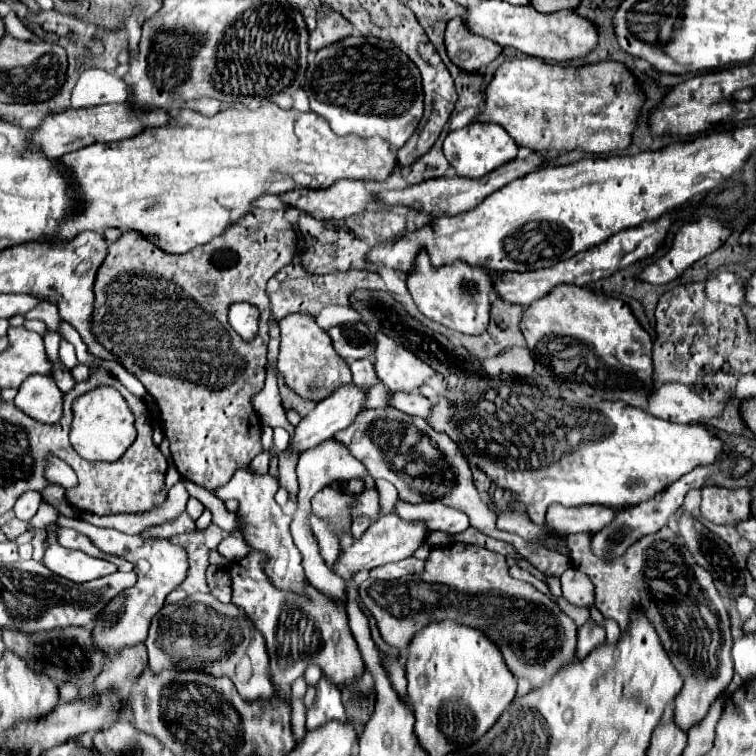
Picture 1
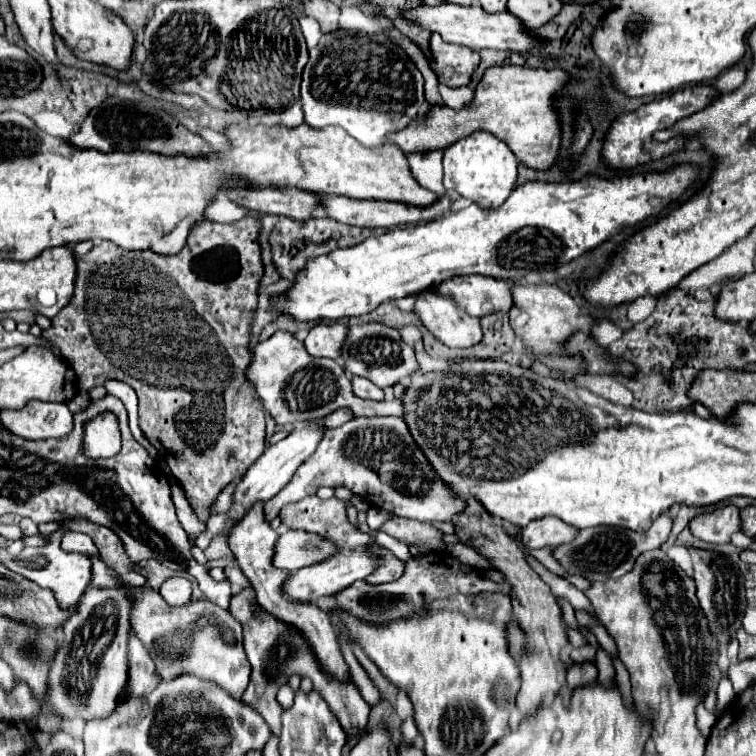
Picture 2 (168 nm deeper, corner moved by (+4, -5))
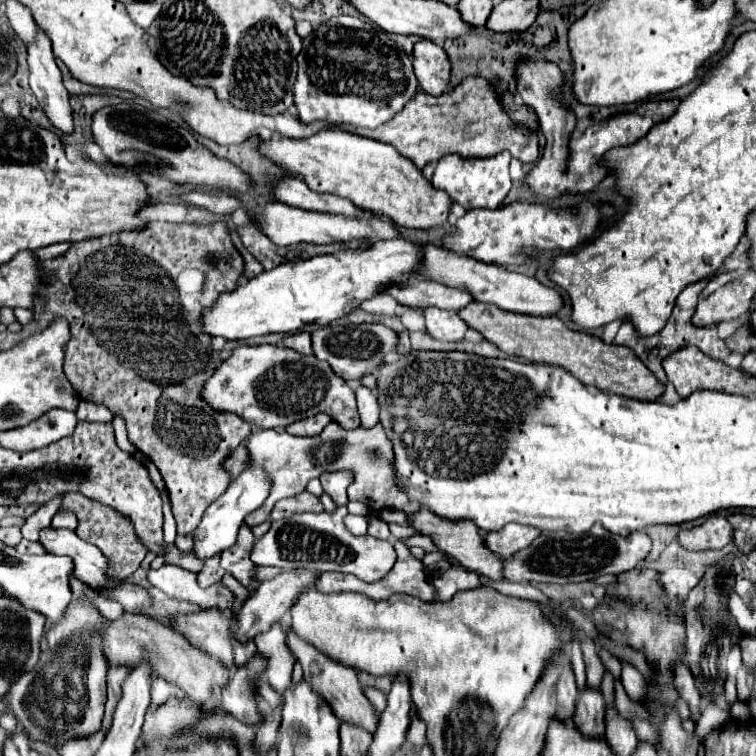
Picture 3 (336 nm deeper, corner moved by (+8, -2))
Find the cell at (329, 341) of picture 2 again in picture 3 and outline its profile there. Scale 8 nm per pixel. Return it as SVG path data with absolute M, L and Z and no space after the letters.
M297 331L293 335L289 335L285 341L283 341L285 347L289 349L295 349L303 355L313 355L313 349L311 349L311 333L307 331Z

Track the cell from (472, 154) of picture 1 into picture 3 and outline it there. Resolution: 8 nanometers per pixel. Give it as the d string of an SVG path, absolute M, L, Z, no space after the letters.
M505 151L493 157L459 157L455 153L445 155L437 161L431 185L445 191L455 203L463 205L465 209L497 209L511 189L509 161L511 155Z

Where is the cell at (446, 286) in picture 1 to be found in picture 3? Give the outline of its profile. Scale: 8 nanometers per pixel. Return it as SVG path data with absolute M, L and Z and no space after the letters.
M437 307L425 309L427 333L439 341L461 341L467 333L467 323L457 313L447 313Z

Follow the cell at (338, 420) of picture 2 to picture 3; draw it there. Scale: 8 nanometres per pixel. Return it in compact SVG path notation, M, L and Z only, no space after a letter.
M317 413L315 417L309 417L309 419L301 419L297 423L291 423L285 431L291 433L291 435L317 435L331 421L333 419L327 413Z

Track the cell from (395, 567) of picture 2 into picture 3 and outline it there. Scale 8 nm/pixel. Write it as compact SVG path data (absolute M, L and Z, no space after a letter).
M337 506L337 511L333 515L329 515L325 511L323 513L299 513L289 519L273 521L271 529L261 539L257 539L257 543L251 551L251 561L259 567L275 567L281 571L289 571L289 569L341 571L341 573L351 573L363 581L383 579L389 573L389 569L393 569L393 565L397 561L394 547L389 541L380 540L367 534L357 537L353 533L349 533L349 529L345 527L343 522L347 514L347 506Z

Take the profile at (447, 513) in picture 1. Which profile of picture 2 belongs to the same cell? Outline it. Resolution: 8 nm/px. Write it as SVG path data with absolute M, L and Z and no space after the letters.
M369 508L369 510L367 510L367 526L369 526L371 530L377 530L377 528L387 520L387 516L391 516L391 514L385 512L385 510Z

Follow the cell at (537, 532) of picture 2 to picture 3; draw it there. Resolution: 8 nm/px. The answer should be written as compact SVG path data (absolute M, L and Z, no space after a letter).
M509 523L501 531L487 533L485 545L493 553L499 553L501 557L511 557L513 553L529 547L539 535L541 535L541 531L537 527L525 527L525 525Z

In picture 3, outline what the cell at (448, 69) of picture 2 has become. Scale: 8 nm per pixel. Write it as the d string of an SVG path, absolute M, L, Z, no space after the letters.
M429 39L415 43L413 67L423 91L441 95L451 89L451 63L447 51Z

